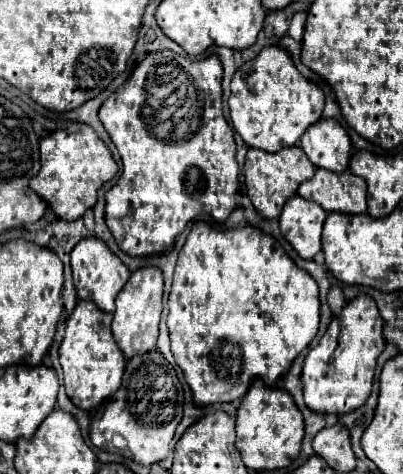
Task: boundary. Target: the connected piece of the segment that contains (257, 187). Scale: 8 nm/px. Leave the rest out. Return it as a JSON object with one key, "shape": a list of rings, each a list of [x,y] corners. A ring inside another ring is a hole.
{"shape":[[[288,146],[286,150],[280,152],[264,152],[258,148],[250,148],[246,154],[246,164],[244,164],[244,176],[246,176],[246,188],[248,196],[254,204],[254,208],[264,216],[264,218],[278,218],[282,212],[284,202],[296,194],[298,186],[314,176],[314,166],[306,158],[304,150],[300,146]]]}

